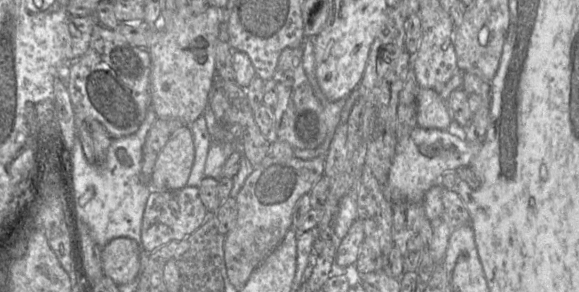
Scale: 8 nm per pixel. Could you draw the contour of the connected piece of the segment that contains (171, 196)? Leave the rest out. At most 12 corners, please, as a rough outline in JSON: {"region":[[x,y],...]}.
{"region":[[199,187],[152,190],[141,238],[148,253],[207,219]]}

